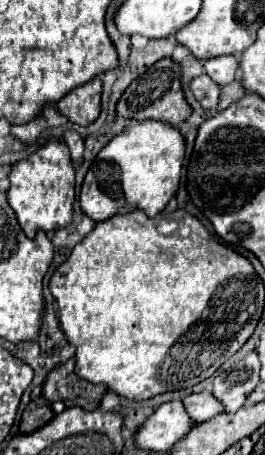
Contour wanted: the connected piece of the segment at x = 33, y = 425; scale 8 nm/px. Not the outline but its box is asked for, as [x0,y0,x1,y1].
[20,402,54,434]

